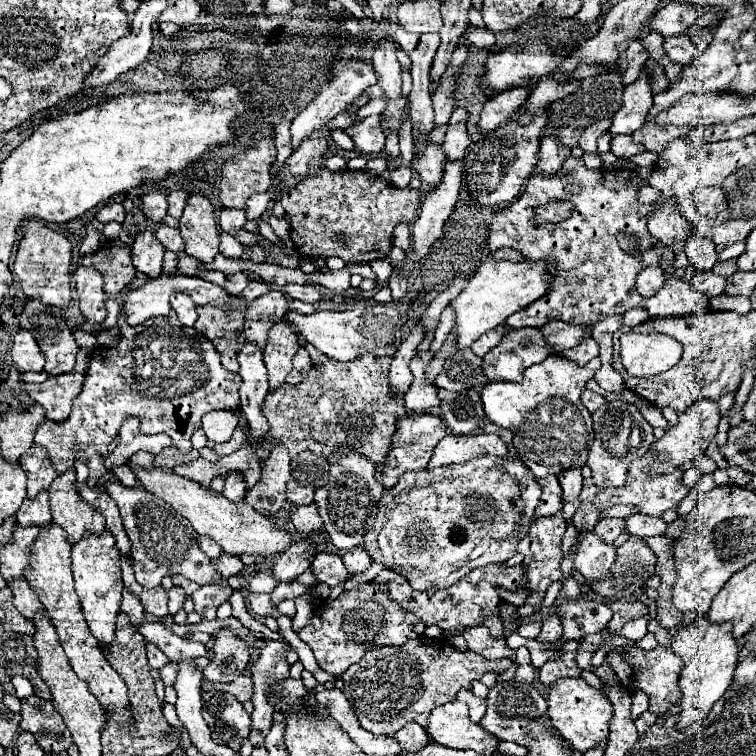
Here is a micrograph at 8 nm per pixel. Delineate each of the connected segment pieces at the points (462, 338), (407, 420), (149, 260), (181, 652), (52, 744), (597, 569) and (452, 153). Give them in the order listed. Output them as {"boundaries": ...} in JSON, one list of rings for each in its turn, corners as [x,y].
{"boundaries":[[[[488,261],[480,265],[480,269],[468,279],[462,293],[448,305],[456,313],[454,331],[458,335],[458,349],[470,347],[482,333],[494,329],[496,325],[502,325],[508,319],[508,315],[530,305],[536,297],[544,295],[548,291],[548,283],[550,277],[544,263]]],[[[432,413],[408,415],[404,419],[400,419],[398,431],[396,431],[394,441],[392,441],[392,451],[388,453],[388,463],[386,463],[386,467],[376,469],[376,477],[384,483],[386,489],[390,489],[390,487],[394,487],[398,483],[398,477],[404,471],[420,471],[420,469],[424,469],[426,463],[432,457],[432,449],[436,447],[436,443],[446,433],[448,433],[448,429],[444,427],[444,421],[438,415],[432,415]]],[[[142,231],[136,235],[132,243],[132,263],[136,271],[148,277],[158,277],[162,273],[162,257],[164,257],[164,247],[156,243],[152,231]]],[[[144,621],[138,631],[144,635],[146,641],[156,643],[172,663],[180,663],[180,661],[196,659],[196,657],[214,659],[214,651],[208,649],[204,643],[192,643],[188,639],[182,639],[182,637],[174,635],[172,631],[164,629],[160,623]]],[[[30,695],[22,701],[22,723],[24,731],[30,731],[36,737],[36,743],[44,747],[46,753],[64,753],[72,745],[70,731],[64,727],[54,705],[46,699]]],[[[584,533],[584,537],[578,543],[576,563],[574,569],[582,573],[590,581],[604,581],[612,575],[612,565],[616,561],[616,549],[614,545],[608,545],[592,533]]],[[[456,107],[452,111],[448,131],[446,131],[446,137],[442,143],[442,151],[444,151],[444,157],[448,161],[450,159],[462,159],[466,147],[472,143],[470,137],[466,135],[466,117],[468,117],[468,113],[462,107]]]]}

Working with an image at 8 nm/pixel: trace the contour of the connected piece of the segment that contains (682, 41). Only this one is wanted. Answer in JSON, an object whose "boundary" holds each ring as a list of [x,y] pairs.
{"boundary":[[[672,35],[664,39],[664,49],[668,53],[668,57],[680,65],[694,65],[696,57],[700,55],[696,51],[696,45],[692,43],[692,39],[688,35]]]}

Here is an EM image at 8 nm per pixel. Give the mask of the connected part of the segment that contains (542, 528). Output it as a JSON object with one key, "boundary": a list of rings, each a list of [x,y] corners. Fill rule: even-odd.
{"boundary":[[[552,515],[548,519],[536,519],[532,521],[530,525],[530,539],[532,539],[532,553],[534,553],[534,561],[526,567],[526,587],[530,589],[530,597],[526,599],[526,603],[518,609],[518,615],[520,617],[532,617],[538,609],[540,609],[540,603],[544,601],[544,593],[548,589],[548,585],[556,579],[562,577],[562,571],[560,571],[560,561],[562,561],[563,552],[560,549],[560,543],[562,543],[562,537],[566,531],[567,524],[564,523],[562,515]]]}

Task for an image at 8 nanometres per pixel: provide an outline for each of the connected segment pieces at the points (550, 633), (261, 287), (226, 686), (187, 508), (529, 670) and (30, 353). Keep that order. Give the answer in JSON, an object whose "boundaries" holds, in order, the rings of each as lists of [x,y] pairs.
{"boundaries":[[[[550,615],[544,623],[542,623],[542,631],[540,635],[536,637],[540,643],[544,641],[554,641],[554,639],[560,639],[562,637],[562,623],[560,623],[560,617],[558,615]]],[[[250,281],[248,287],[242,291],[242,295],[244,295],[246,299],[256,299],[256,297],[260,297],[260,295],[264,295],[264,293],[268,293],[268,285],[262,283],[262,281]]],[[[240,675],[232,683],[210,683],[208,679],[202,679],[202,691],[210,691],[210,689],[232,693],[240,703],[252,699],[252,681],[248,675]]],[[[148,467],[148,469],[134,469],[138,481],[146,487],[146,491],[154,493],[156,497],[170,503],[180,515],[184,515],[198,535],[212,537],[228,555],[260,555],[260,557],[274,557],[288,551],[296,541],[290,533],[282,527],[276,527],[268,517],[252,511],[246,503],[230,503],[224,495],[214,495],[210,489],[204,489],[196,481],[176,475],[172,469],[162,467]]],[[[518,665],[516,667],[516,681],[518,683],[526,683],[526,685],[532,685],[534,681],[536,681],[536,675],[538,675],[538,671],[536,671],[536,667],[534,665]]],[[[20,329],[14,337],[14,347],[12,347],[12,361],[20,371],[42,371],[44,367],[44,355],[38,349],[34,337],[30,331]]]]}

